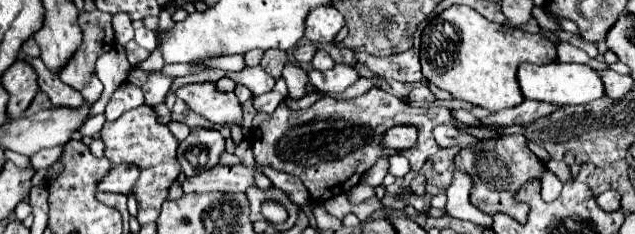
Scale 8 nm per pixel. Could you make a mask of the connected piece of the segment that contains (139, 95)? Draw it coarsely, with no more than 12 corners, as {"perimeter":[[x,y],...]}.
{"perimeter":[[132,83],[115,91],[105,119],[115,121],[143,103],[143,91]]}

